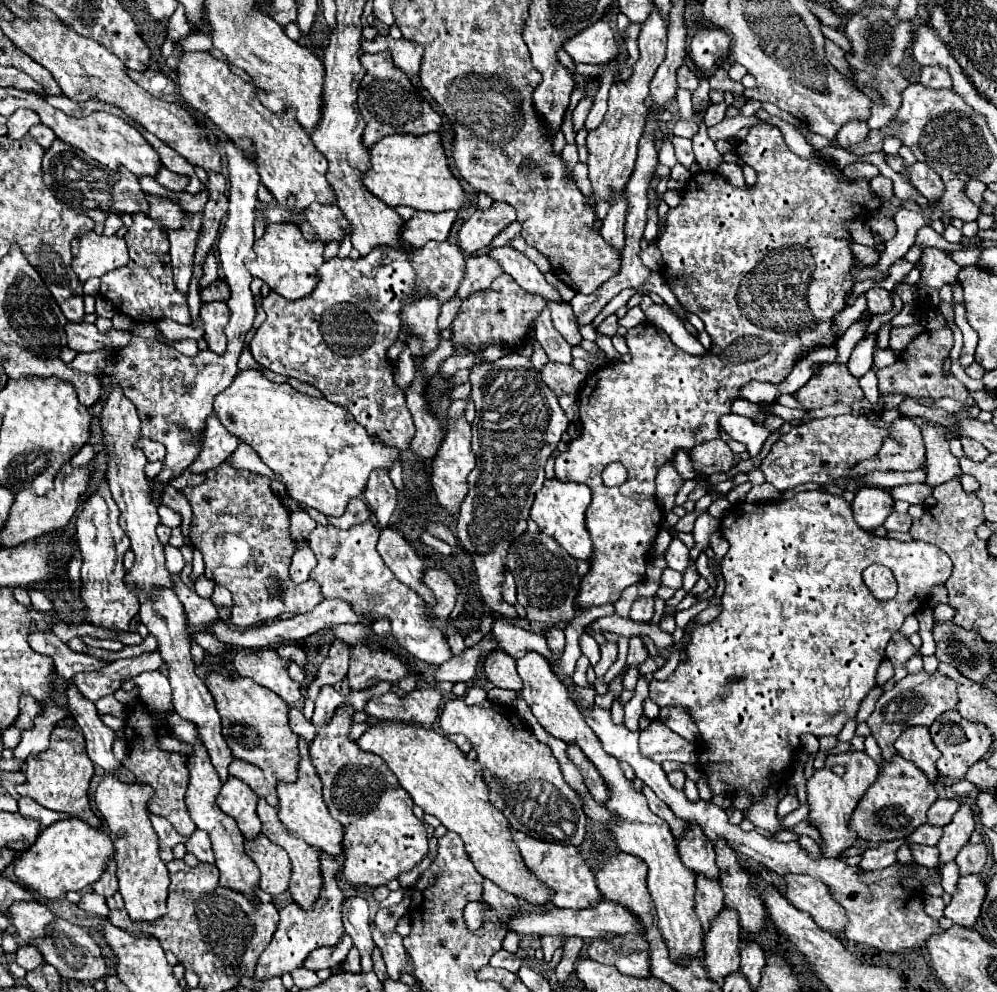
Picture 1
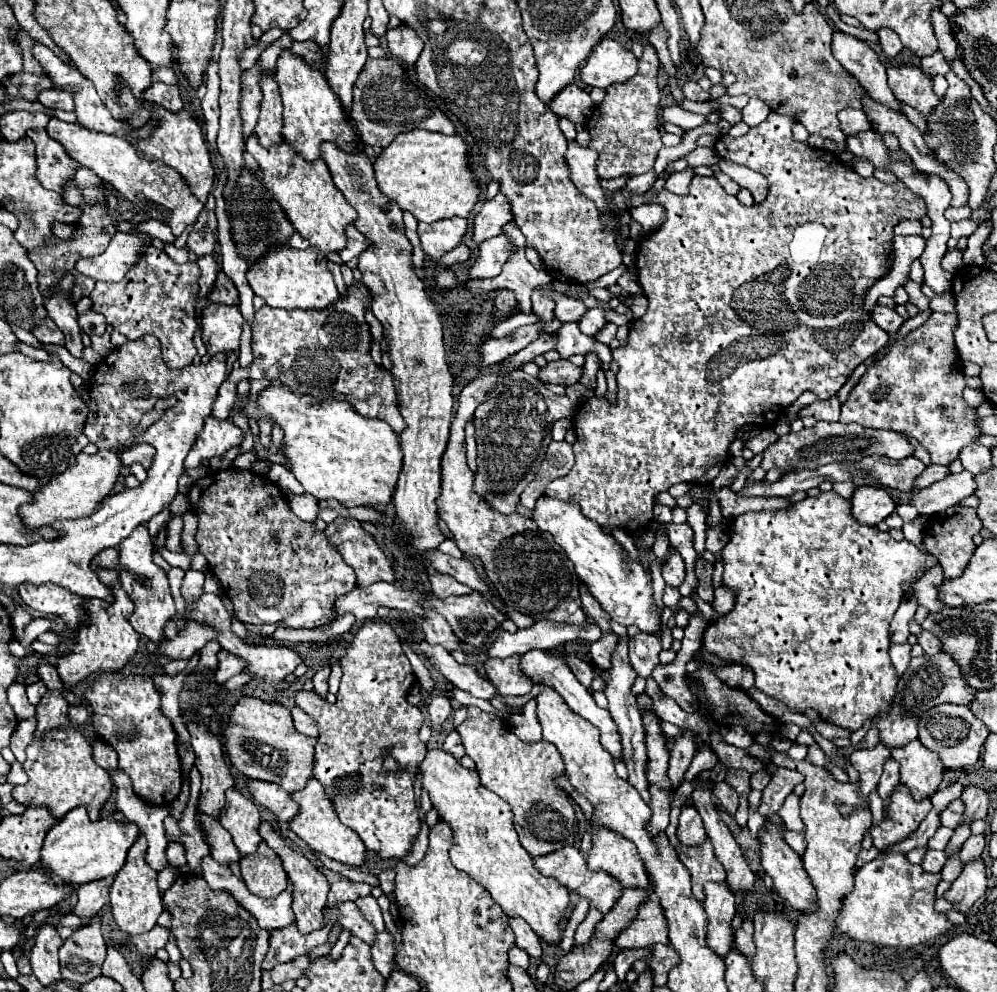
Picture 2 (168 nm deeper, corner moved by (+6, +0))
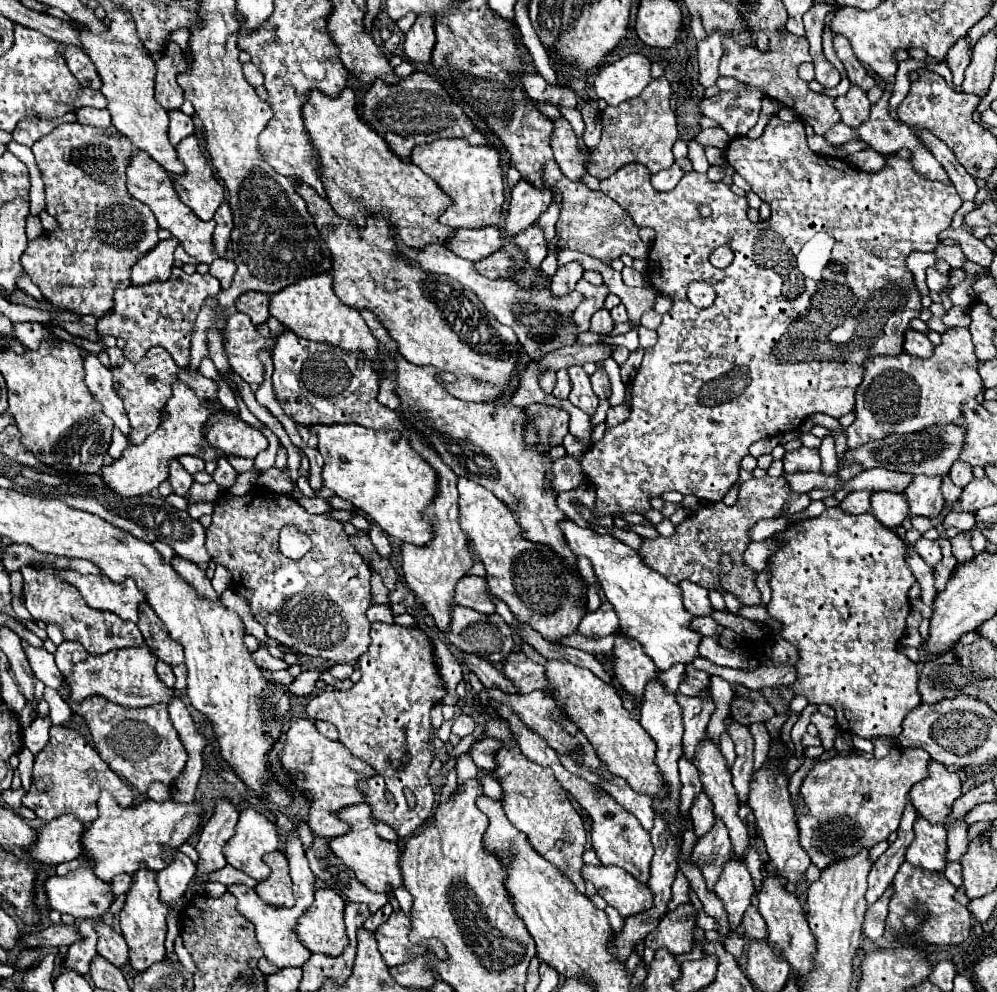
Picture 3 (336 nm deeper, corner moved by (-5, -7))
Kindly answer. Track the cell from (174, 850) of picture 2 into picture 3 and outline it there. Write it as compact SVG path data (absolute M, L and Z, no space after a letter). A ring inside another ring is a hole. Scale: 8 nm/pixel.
M229 864L216 872L212 872L210 874L209 881L220 882L225 886L235 883L242 883L250 888L255 888L258 883L247 874L244 874L244 872L236 870L236 868L230 866Z

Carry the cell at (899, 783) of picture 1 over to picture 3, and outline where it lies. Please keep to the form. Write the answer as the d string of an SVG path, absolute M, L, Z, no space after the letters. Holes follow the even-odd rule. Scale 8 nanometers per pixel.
M920 818L914 824L914 842L906 850L906 860L930 872L944 872L946 868L946 830L942 824L930 824Z

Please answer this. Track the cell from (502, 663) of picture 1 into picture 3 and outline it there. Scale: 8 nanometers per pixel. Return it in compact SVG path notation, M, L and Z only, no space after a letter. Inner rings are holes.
M512 652L502 668L504 676L512 680L522 694L534 690L548 690L548 678L542 664L532 662L524 652Z

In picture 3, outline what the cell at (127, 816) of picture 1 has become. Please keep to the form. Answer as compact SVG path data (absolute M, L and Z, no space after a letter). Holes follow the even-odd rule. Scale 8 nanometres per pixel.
M142 866L134 874L134 884L128 890L128 900L120 912L120 930L122 930L122 936L128 944L130 966L136 972L144 972L144 968L152 966L154 962L164 960L164 954L166 954L166 950L164 950L166 914L168 914L168 906L162 904L162 900L160 900L160 892L158 892L158 884L156 884L156 872Z

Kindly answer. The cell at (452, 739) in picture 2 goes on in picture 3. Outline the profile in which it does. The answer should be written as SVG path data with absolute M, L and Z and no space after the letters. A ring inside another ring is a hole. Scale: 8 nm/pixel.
M484 738L474 744L472 748L472 760L478 768L494 770L494 752L498 752L498 740Z

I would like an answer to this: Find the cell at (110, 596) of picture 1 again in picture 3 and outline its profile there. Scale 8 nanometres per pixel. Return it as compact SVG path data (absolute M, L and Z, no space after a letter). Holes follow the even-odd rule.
M65 640L54 654L55 662L72 688L72 702L82 702L86 696L98 694L126 708L146 708L154 704L170 704L176 696L172 688L168 688L154 672L156 658L150 654L146 646L140 648L122 648L112 650L102 656L88 656L83 646L74 641Z

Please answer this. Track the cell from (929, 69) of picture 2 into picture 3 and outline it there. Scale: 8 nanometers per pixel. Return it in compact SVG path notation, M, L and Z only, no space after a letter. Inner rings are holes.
M962 38L952 46L952 50L948 52L946 64L950 66L950 70L954 74L954 84L960 86L964 80L964 70L970 64L970 42L968 42L968 38Z

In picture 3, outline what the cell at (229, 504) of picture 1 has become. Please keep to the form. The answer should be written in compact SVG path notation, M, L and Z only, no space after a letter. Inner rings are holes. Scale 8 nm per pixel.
M254 488L246 496L234 498L226 498L224 494L212 514L212 524L206 530L206 550L212 554L216 564L226 566L234 574L232 588L248 600L254 618L264 626L266 634L282 646L296 654L348 664L354 664L364 652L368 652L370 622L366 618L366 610L372 604L370 568L350 544L350 536L344 532L342 522L330 514L308 514L288 494L268 492L264 488ZM286 524L294 524L300 532L308 532L312 538L312 550L300 560L286 558L278 550L278 534Z

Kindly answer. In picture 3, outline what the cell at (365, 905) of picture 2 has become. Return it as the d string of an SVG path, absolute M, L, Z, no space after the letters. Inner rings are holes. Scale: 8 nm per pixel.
M314 834L312 846L306 848L306 858L310 862L312 872L322 882L322 886L332 888L334 892L342 894L346 900L368 904L372 914L388 902L386 894L370 892L362 882L358 882L354 872L346 868L346 864L342 864L334 856L334 852L330 852L330 838Z

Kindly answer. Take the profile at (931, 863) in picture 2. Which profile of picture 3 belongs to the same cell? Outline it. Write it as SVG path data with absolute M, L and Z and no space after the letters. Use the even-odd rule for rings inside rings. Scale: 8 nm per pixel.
M948 862L944 876L946 876L956 888L962 886L962 866L960 866L960 862Z

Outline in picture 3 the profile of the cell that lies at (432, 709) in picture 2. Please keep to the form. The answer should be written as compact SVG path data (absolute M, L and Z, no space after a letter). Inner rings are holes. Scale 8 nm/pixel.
M462 714L462 716L458 716L458 718L454 720L452 734L464 738L464 736L468 736L468 734L474 732L474 726L476 726L476 722L474 722L470 716L464 716L464 714Z

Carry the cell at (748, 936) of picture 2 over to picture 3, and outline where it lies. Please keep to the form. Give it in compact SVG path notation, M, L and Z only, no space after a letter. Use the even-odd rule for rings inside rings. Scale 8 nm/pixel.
M750 904L750 906L746 908L742 926L744 926L744 932L746 932L748 938L756 938L756 940L764 940L764 938L766 938L766 922L764 922L764 918L760 916L756 904Z

